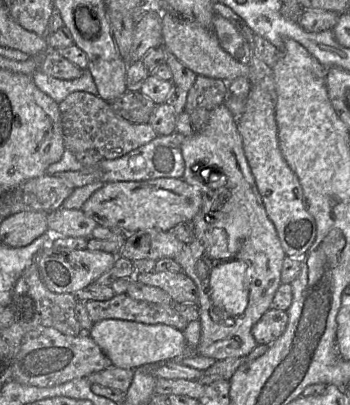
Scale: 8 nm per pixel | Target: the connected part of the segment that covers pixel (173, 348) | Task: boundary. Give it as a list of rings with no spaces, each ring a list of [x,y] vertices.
[[[107,319],[93,324],[87,334],[110,359],[112,365],[135,370],[149,364],[197,356],[195,349],[188,347],[183,331],[165,324],[143,324],[139,322]]]

